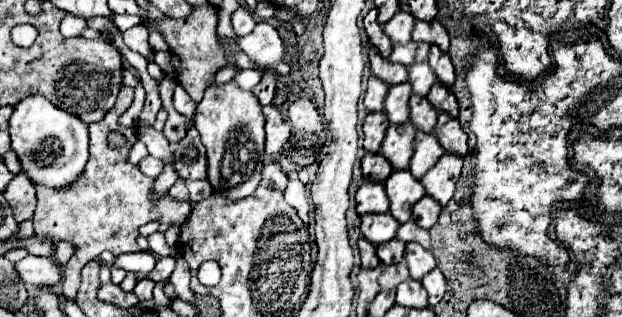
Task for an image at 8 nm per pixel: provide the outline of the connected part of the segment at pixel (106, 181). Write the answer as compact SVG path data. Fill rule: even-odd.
M122 87L116 105L112 111L98 123L90 125L90 159L82 171L82 175L70 183L70 187L54 189L36 185L38 207L34 213L34 227L36 235L50 235L56 243L70 241L78 245L74 257L64 265L64 281L62 281L62 295L66 299L76 299L80 287L80 271L82 267L96 259L102 251L112 251L116 257L122 253L140 251L136 237L138 229L152 219L160 219L162 223L184 223L190 215L190 203L180 203L170 199L168 195L160 201L152 201L152 183L154 179L146 177L138 165L126 161L128 149L138 139L134 129L120 127L120 115L132 105L134 91L130 87ZM110 131L118 131L126 137L126 145L122 149L110 145L106 139Z

